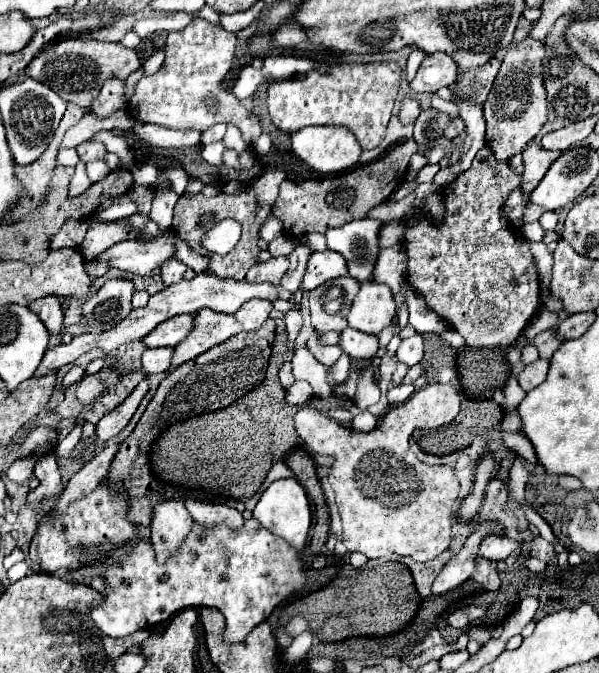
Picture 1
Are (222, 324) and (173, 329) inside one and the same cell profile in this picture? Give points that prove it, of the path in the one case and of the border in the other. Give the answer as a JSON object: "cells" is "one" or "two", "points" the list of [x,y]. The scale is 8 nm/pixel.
{"cells":"two","points":[[174,348],[176,346],[179,346],[179,343],[182,343],[194,331],[196,323],[195,314]]}

